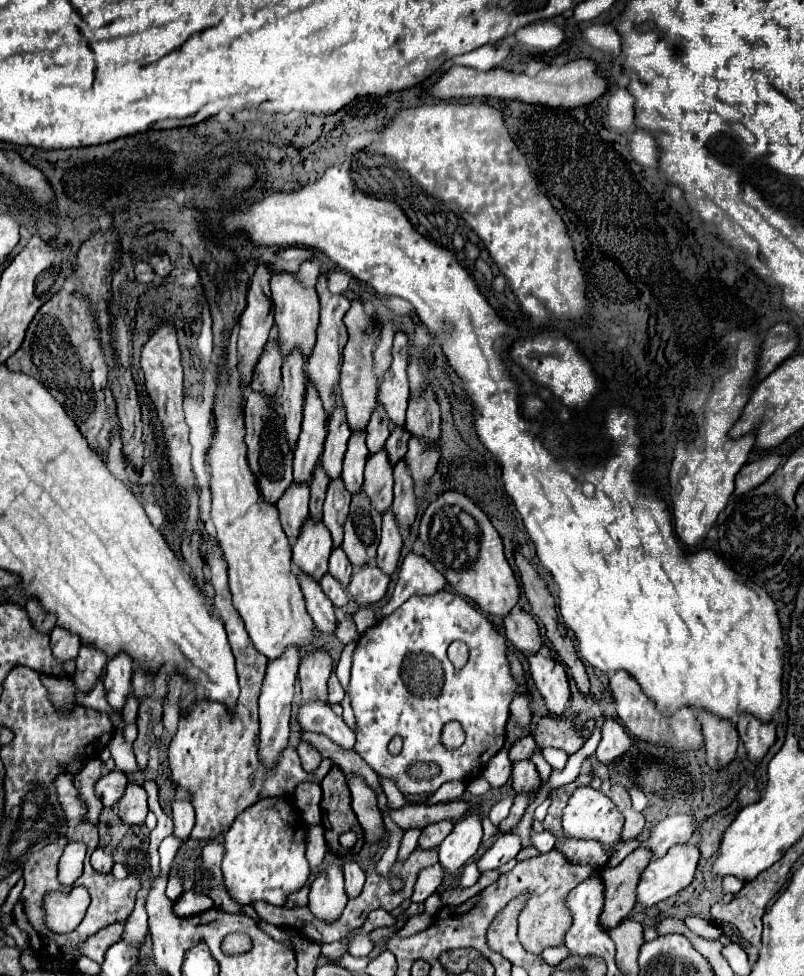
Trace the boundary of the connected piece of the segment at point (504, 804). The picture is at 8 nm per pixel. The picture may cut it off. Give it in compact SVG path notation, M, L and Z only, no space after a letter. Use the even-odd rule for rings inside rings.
M504 798L500 802L496 803L488 814L491 822L495 824L495 826L498 826L500 822L509 815L512 805L513 801L510 798Z

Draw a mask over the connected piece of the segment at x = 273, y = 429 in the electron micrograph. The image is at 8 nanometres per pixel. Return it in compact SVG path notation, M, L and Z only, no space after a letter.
M249 392L247 402L245 402L245 430L247 430L245 432L247 464L259 482L263 500L267 500L269 504L277 504L277 500L293 482L293 472L291 472L293 454L285 440L283 418L279 416L279 402L275 400L273 408L265 408L265 400L261 400L257 392Z

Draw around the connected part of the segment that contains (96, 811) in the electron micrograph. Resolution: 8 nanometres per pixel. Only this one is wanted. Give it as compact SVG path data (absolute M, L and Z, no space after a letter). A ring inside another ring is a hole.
M91 758L85 762L85 766L81 768L81 772L75 774L75 784L81 792L81 798L87 802L87 808L89 808L89 820L97 822L101 810L103 810L103 804L97 800L97 794L95 794L95 784L97 780L103 776L103 762L101 758Z

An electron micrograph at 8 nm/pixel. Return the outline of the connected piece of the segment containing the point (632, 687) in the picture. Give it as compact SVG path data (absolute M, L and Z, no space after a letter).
M615 672L609 678L609 682L611 682L611 694L615 698L617 716L627 726L631 736L635 736L635 738L639 738L643 742L673 748L677 752L699 750L703 746L703 736L701 736L699 728L697 728L693 708L681 708L671 718L667 718L667 716L661 716L661 712L655 712L655 704L641 692L639 684L635 684L635 680L627 672Z

